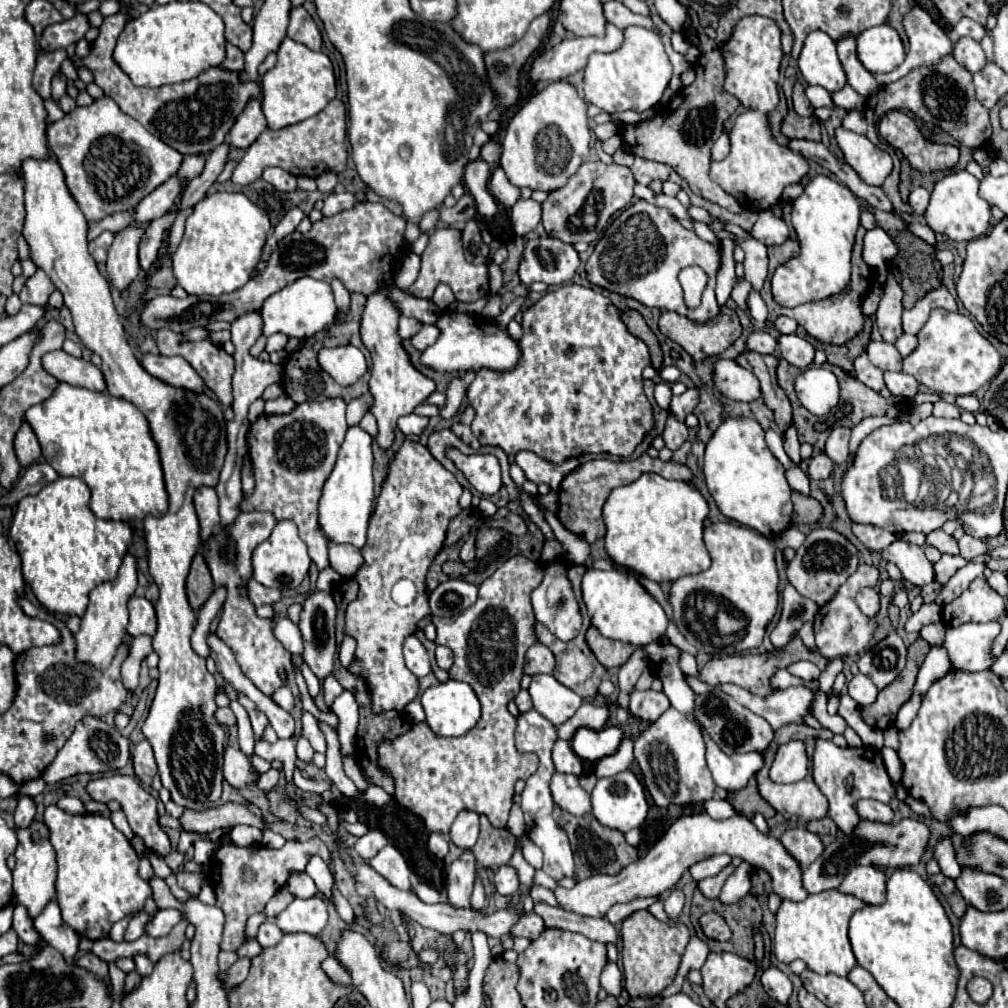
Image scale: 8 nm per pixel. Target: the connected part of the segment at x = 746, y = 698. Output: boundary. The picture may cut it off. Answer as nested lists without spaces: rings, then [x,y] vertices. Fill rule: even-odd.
[[[721,685],[721,689],[737,703],[767,719],[775,731],[789,723],[803,723],[805,715],[811,713],[811,701],[815,695],[809,687],[803,685],[777,689],[767,697],[759,697],[737,685]]]

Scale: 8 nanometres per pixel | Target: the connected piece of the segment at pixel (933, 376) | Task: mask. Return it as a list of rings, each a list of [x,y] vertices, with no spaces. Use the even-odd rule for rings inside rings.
[[[933,309],[927,323],[917,333],[917,349],[903,359],[903,373],[913,375],[921,385],[933,393],[973,395],[981,385],[991,381],[1001,369],[999,351],[977,331],[975,323],[947,309]]]

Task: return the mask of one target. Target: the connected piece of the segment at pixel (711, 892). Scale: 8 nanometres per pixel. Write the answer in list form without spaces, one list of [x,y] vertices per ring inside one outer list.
[[[727,865],[719,875],[699,881],[699,883],[697,883],[697,889],[699,889],[707,899],[717,899],[719,891],[721,891],[721,887],[723,887],[723,883],[725,883],[725,879],[727,879],[733,871],[735,871],[735,867],[733,867],[733,865]]]

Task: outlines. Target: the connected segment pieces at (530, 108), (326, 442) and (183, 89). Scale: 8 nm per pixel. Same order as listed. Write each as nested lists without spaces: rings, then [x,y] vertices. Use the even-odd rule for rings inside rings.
[[[567,81],[547,85],[515,113],[505,129],[499,165],[507,179],[519,189],[529,187],[547,193],[567,185],[569,177],[573,177],[589,157],[591,133],[587,121],[587,103],[577,95],[573,85]]]
[[[309,401],[297,405],[287,415],[261,415],[249,431],[249,453],[255,469],[255,493],[243,499],[243,511],[271,511],[275,519],[291,519],[299,527],[299,537],[309,547],[309,557],[319,571],[329,567],[327,543],[317,523],[317,503],[321,487],[333,471],[339,447],[347,433],[345,401]]]
[[[119,11],[117,15],[105,17],[99,27],[99,37],[93,41],[91,51],[79,63],[89,69],[95,77],[95,83],[109,95],[123,113],[141,121],[141,125],[157,135],[163,143],[179,151],[181,155],[197,155],[201,151],[209,153],[217,145],[221,145],[233,127],[233,119],[245,109],[247,101],[255,95],[261,95],[261,87],[253,83],[239,83],[239,73],[221,71],[219,67],[203,71],[199,77],[193,77],[183,83],[151,89],[151,87],[135,87],[131,79],[113,63],[113,47],[117,43],[119,33],[127,23],[127,15]]]

